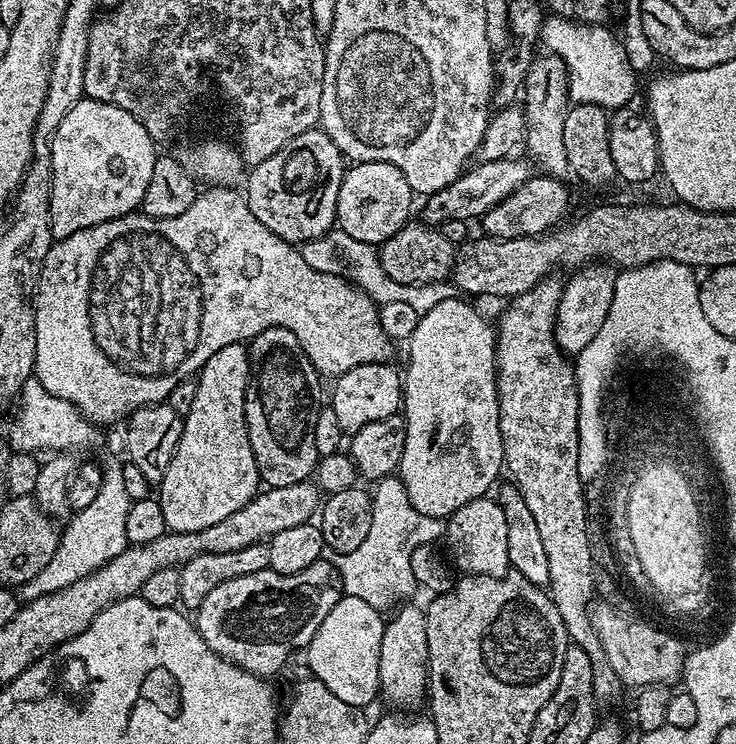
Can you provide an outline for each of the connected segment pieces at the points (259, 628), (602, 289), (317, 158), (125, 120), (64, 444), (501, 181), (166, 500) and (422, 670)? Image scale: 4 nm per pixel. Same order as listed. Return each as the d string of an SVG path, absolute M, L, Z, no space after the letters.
M321 558L306 566L306 570L298 570L298 574L278 574L270 567L263 568L254 574L242 574L242 578L230 578L230 582L222 582L215 590L206 594L202 606L195 609L194 623L202 634L206 646L214 650L230 663L237 664L255 676L272 678L272 675L288 660L291 652L307 649L310 638L314 638L314 630L322 626L326 614L334 610L334 602L342 595L340 576L333 561Z
M589 262L569 275L572 277L564 284L556 315L556 341L561 352L575 358L590 346L594 334L602 330L602 322L606 322L606 314L610 314L610 304L614 302L617 275L617 269L607 262Z
M323 130L298 134L278 154L255 165L247 173L246 199L254 218L278 238L297 246L333 231L339 187L346 171L346 157Z
M80 100L54 134L50 194L53 241L137 211L144 203L150 174L154 174L156 148L157 141L134 114L106 102Z
M35 378L22 386L18 397L18 409L20 413L8 432L8 440L12 443L11 451L31 452L33 454L55 454L58 452L72 452L76 448L84 448L87 444L96 444L100 440L101 429L90 423L80 411L66 398L58 398L42 386Z
M509 158L494 162L480 160L473 163L467 170L461 172L457 180L450 182L450 186L438 190L423 201L423 219L433 226L439 226L445 224L447 220L472 222L475 221L475 216L476 219L483 218L491 208L498 206L498 202L502 202L502 198L510 198L510 194L514 194L514 190L518 190L518 186L522 186L522 182L528 180L530 175L529 161L516 159Z
M240 342L222 346L222 350L218 350L218 354L214 354L214 358L210 358L210 362L206 362L206 366L200 369L194 406L190 406L190 414L183 417L181 440L174 450L169 469L158 485L162 518L166 518L169 532L197 532L206 530L206 526L215 526L217 522L222 522L222 518L230 518L234 510L246 507L256 497L256 493L261 491L258 462L250 446L244 417L244 394L248 390L251 375L252 362L248 358L248 349Z
M412 602L405 603L405 607L397 614L393 620L389 619L384 626L384 633L382 634L382 650L378 654L378 678L380 679L380 687L378 689L379 695L382 697L384 695L384 700L388 704L393 704L393 709L396 710L416 710L419 704L423 705L426 700L426 693L428 691L428 647L426 646L426 618L424 617L425 609L423 607L415 608Z

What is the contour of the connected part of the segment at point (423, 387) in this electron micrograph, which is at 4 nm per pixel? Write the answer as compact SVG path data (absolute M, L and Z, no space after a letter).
M440 300L429 307L428 312L419 317L417 328L411 339L407 341L408 369L402 372L404 385L404 399L402 401L402 415L404 418L404 433L406 442L400 455L400 467L398 477L405 484L406 493L409 494L410 502L420 513L447 518L454 515L459 508L466 506L466 502L474 502L479 496L488 496L494 485L501 479L500 468L505 467L504 451L502 450L502 430L500 429L500 399L498 398L498 386L496 385L496 328L476 308L471 308L464 300Z

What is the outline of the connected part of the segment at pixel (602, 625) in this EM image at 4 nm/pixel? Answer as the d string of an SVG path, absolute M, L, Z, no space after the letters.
M590 608L592 625L598 634L598 642L602 642L602 650L614 674L618 674L621 685L639 690L655 684L675 685L684 674L684 657L686 646L676 644L676 636L660 635L653 632L653 626L648 622L639 624L632 614L622 616L619 611L610 613L608 608Z

